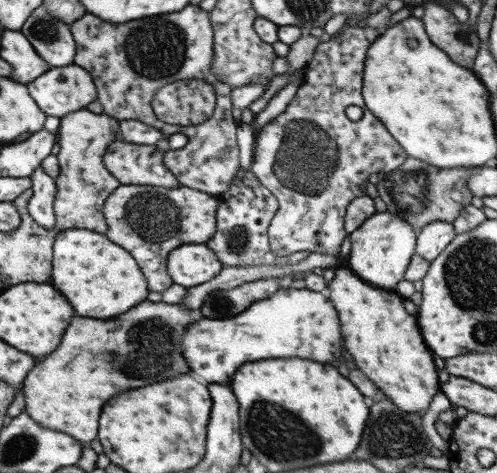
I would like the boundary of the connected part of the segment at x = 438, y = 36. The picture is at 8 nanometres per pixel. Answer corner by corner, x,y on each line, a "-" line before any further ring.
435,3
422,5
425,13
421,20
432,44
440,46
456,64
472,68
480,40
476,32
470,30
470,23
458,21
452,11

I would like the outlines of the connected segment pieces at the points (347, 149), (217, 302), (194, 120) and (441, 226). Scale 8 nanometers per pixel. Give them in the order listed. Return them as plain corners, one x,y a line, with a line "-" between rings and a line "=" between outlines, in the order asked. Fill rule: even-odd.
368,26
344,27
329,41
318,43
313,59
304,68
307,79
288,107
256,131
251,171
277,198
279,207
269,227
269,245
276,256
297,252
339,255
340,246
349,234
344,228
347,206
353,198
364,196
365,182
374,172
387,173
398,168
407,158
404,148
392,138
366,108
362,97
363,72
367,50
379,38
380,29
-
349,106
358,106
364,113
358,122
346,116
=
264,277
240,286
214,290
198,310
199,316
226,320
244,312
253,302
264,300
280,290
280,277
=
180,80
158,89
151,104
162,122
194,126
206,123
214,113
215,93
204,80
=
432,222
418,231
415,252
431,263
455,236
452,223

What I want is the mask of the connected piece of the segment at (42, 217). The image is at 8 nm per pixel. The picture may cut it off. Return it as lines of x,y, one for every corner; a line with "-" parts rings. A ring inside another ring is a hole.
38,167
29,177
33,194
27,206
28,212
36,224
44,228
52,228
55,224
53,209
57,191
55,179
48,176
42,167

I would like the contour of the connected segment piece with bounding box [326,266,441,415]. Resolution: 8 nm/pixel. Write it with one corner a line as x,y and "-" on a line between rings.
349,266
335,268
335,276
327,284
326,293
338,311
341,333
346,336
346,348
354,356
358,368
376,384
380,390
406,412
423,415
429,407
432,397
441,390
437,362
433,352
424,344
419,322
406,312
402,302
404,298
397,292
385,291
364,282

